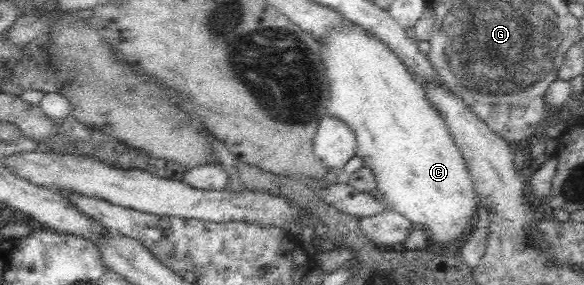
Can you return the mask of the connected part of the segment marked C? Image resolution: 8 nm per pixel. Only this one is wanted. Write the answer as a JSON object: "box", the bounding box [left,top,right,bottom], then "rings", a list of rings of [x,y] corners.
{"box":[319,22,478,246],"rings":[[[354,22],[333,28],[319,41],[320,57],[330,87],[327,115],[343,121],[354,132],[357,139],[355,155],[374,172],[376,192],[382,195],[388,207],[406,216],[410,222],[422,225],[433,246],[460,245],[475,223],[478,201],[468,168],[460,148],[450,136],[444,116],[434,108],[418,77],[388,48],[386,42],[379,41]]]}

